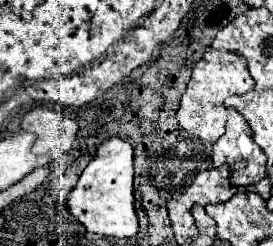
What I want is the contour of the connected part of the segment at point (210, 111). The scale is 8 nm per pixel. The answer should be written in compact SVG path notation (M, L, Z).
M207 46L203 58L193 68L193 76L187 84L187 90L181 96L181 106L177 110L179 126L190 136L212 143L219 140L225 132L225 118L227 118L223 100L231 94L245 94L253 90L253 86L255 82L247 72L247 62L243 56L229 50L215 50Z

